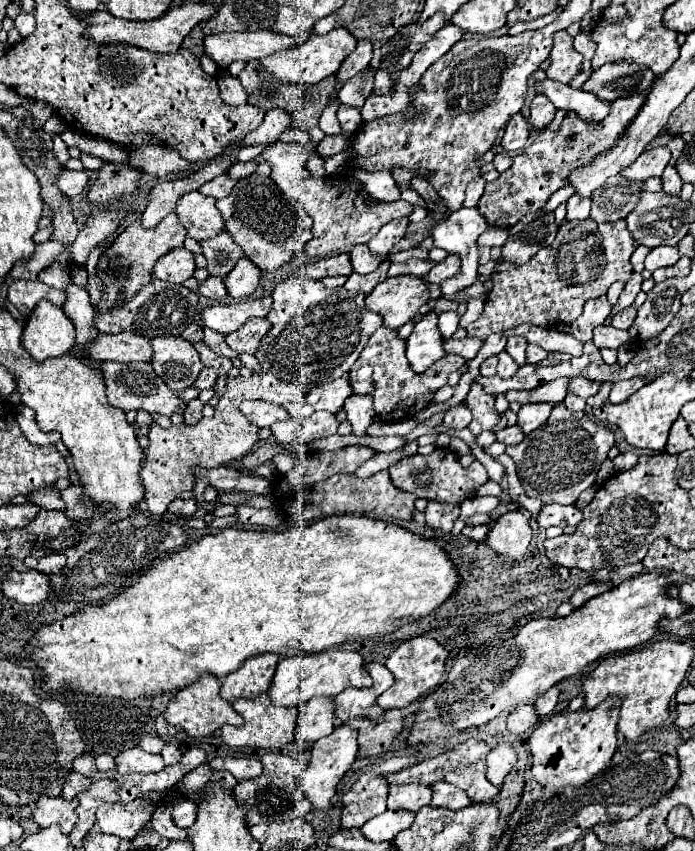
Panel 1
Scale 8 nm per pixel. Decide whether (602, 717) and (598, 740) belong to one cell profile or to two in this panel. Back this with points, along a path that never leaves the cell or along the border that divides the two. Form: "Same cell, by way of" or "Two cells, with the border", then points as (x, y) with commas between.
Same cell, by way of (598, 729)

